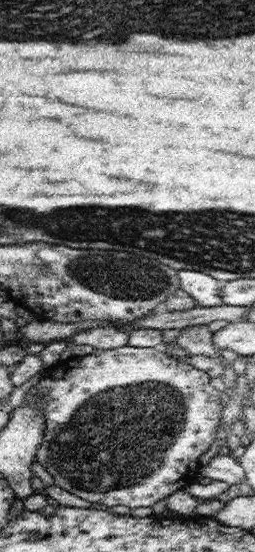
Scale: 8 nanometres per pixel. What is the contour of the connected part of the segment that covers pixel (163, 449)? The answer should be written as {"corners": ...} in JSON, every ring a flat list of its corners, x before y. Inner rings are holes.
{"corners":[[166,344,159,347,141,348,124,346,118,349,95,349,88,356,71,357,65,361,58,361,39,380,36,386,27,392,27,398,37,393,43,398,43,415,45,418,44,438,36,455,36,465,44,468,53,476,56,485,64,490,83,498,94,507,110,508,110,506,128,506,140,508,140,506,152,506,159,500,165,500,173,492,198,482,200,479,200,456,210,455,215,449,215,438,221,426,223,406,221,403,222,392,218,391,210,383,211,376,203,370,192,366,190,361,178,360,165,353]]}

